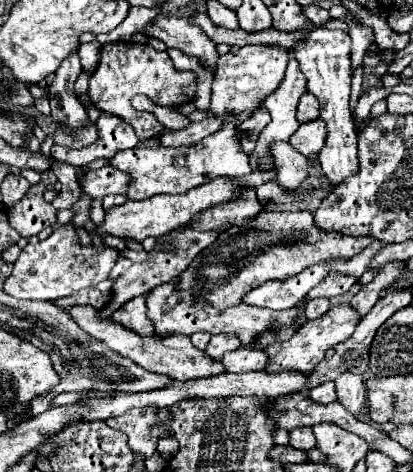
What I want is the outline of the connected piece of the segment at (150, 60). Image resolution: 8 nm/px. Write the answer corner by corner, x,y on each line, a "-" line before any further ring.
114,42
106,44
100,50
100,62
90,76
88,96
92,104
108,114
120,116
126,120
140,142
162,132
160,122
150,112
138,112
132,108
132,98
136,94
148,96
158,106
178,106
190,102
196,90
196,74
194,72
178,72
166,52
158,52
148,44
136,42

